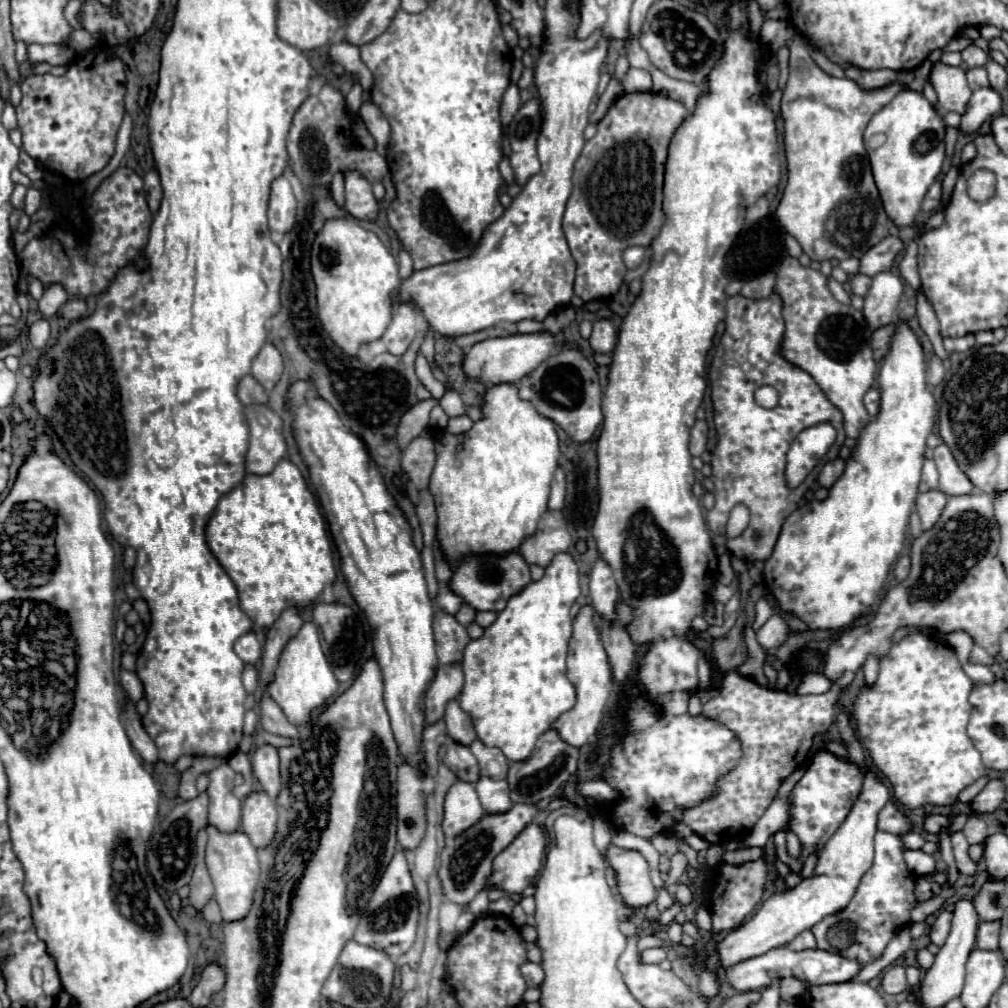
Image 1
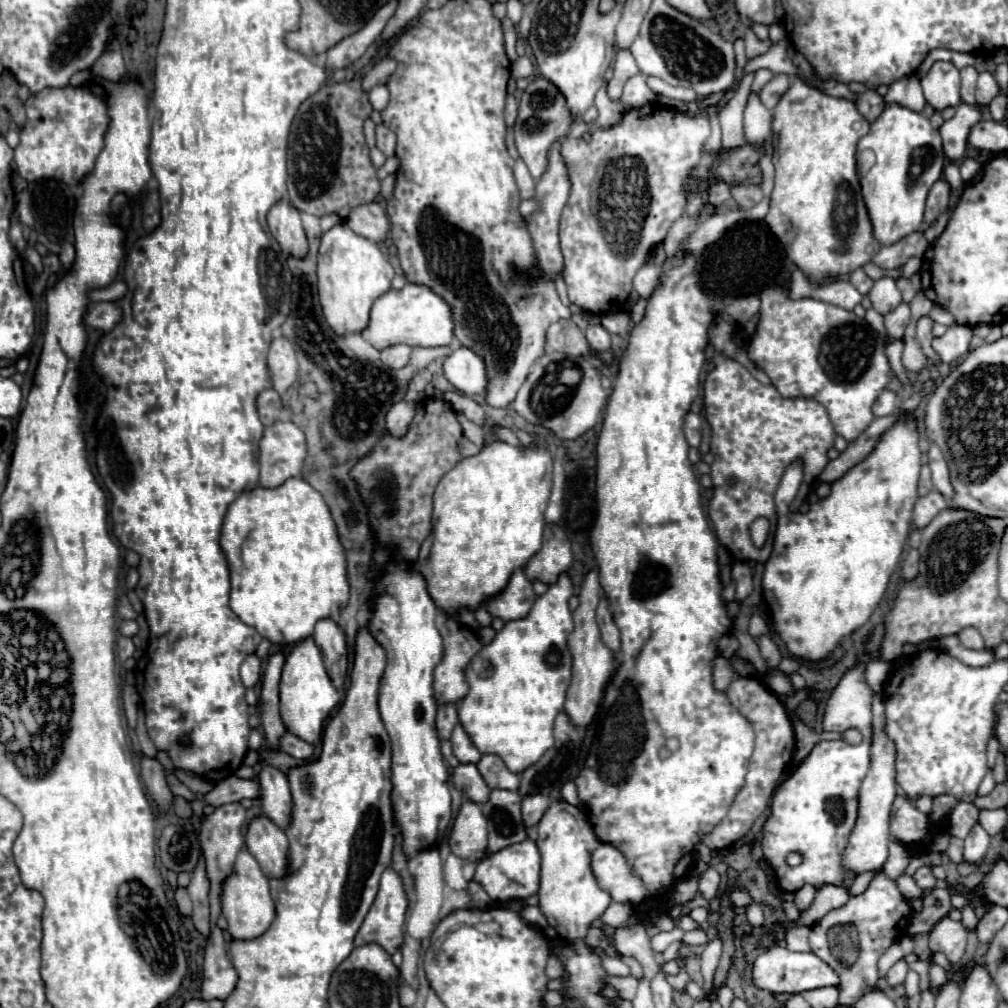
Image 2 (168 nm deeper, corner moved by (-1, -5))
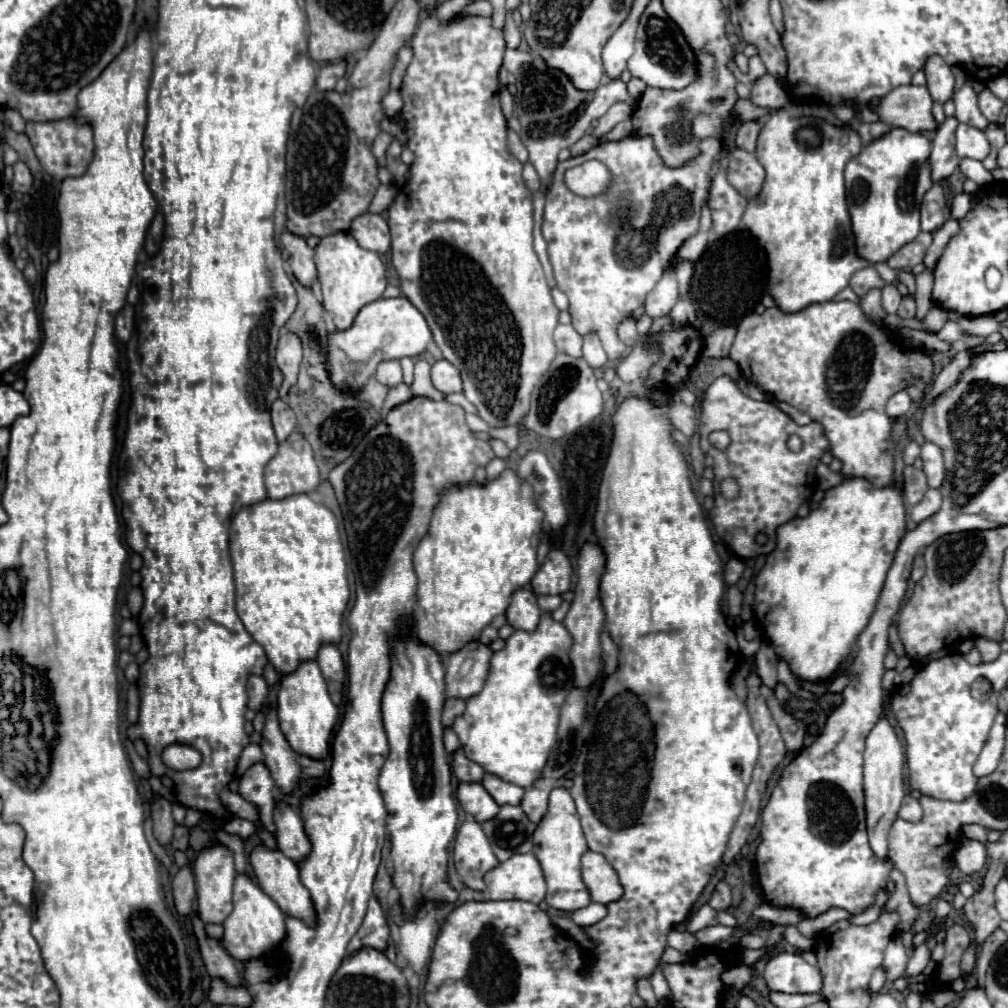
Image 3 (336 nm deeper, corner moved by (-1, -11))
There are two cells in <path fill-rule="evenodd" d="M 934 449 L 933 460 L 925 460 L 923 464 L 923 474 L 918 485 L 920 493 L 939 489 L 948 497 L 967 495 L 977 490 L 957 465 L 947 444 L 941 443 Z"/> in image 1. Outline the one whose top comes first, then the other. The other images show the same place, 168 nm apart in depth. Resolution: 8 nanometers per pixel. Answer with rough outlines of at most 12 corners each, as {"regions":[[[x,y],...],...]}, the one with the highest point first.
{"regions":[[[947,444],[934,449],[938,489],[948,497],[977,490]],[[925,460],[918,489],[920,493],[938,489],[934,460]]]}

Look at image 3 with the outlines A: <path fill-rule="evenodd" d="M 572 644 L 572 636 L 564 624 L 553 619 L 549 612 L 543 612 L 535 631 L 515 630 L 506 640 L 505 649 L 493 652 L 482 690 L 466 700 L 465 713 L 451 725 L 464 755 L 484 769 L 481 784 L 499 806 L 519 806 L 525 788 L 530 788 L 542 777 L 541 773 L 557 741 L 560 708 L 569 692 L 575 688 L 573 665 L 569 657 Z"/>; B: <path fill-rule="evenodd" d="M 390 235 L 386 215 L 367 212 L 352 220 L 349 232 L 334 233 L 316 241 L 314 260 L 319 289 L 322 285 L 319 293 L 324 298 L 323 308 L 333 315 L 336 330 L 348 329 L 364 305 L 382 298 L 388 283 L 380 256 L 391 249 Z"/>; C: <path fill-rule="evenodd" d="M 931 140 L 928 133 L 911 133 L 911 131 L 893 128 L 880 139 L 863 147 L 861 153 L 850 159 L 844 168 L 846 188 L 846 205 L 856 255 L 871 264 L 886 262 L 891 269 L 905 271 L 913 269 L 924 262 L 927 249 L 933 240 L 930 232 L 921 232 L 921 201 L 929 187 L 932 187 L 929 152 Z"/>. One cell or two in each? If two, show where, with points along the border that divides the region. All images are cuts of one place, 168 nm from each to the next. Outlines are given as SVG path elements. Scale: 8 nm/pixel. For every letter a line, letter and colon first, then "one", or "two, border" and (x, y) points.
A: two, border (485, 773), (495, 774), (507, 782), (513, 782), (524, 788)
B: two, border (349, 231), (361, 246), (380, 255)
C: two, border (921, 232), (903, 245), (885, 261)

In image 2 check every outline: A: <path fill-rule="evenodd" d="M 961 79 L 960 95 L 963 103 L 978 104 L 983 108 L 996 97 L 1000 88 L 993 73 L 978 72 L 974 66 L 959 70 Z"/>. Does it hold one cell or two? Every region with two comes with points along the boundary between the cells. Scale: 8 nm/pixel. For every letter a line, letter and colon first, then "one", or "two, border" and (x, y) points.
A: two, border (979, 72), (974, 92), (974, 98), (977, 103)

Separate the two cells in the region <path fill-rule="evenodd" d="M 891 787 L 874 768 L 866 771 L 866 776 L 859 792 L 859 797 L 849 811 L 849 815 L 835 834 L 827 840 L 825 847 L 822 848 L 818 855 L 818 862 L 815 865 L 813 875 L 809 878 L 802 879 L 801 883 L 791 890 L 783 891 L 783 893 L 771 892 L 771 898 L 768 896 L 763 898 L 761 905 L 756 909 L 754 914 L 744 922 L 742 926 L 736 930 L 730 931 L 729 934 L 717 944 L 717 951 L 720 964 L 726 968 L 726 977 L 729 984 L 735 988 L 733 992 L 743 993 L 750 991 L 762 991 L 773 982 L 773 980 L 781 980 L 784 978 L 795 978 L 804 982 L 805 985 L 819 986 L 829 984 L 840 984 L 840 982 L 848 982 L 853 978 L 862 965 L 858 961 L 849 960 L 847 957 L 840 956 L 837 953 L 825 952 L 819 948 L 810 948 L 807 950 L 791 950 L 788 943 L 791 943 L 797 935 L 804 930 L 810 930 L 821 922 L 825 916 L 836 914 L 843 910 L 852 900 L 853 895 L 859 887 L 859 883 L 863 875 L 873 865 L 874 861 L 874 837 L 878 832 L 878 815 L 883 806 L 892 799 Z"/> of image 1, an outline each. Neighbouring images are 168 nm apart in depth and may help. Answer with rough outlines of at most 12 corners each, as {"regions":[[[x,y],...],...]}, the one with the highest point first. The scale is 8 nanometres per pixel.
{"regions":[[[876,769],[813,875],[763,898],[717,951],[730,966],[843,910],[873,865],[893,795]],[[816,947],[772,948],[726,969],[733,992],[773,980],[848,982],[858,961]]]}

